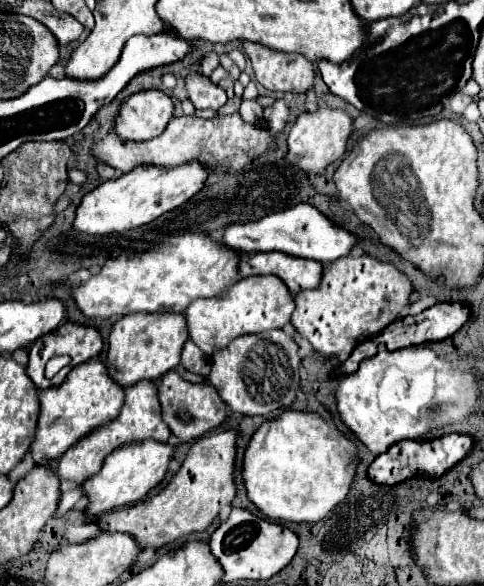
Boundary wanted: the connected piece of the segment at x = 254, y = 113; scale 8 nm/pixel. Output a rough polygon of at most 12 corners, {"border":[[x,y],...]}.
{"border":[[243,101],[243,121],[261,123],[263,107],[257,101]]}

